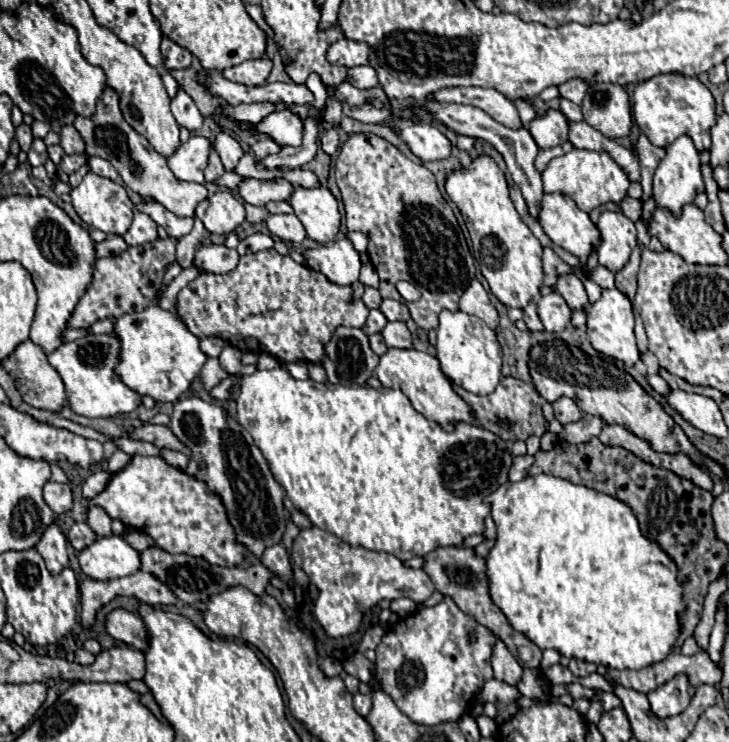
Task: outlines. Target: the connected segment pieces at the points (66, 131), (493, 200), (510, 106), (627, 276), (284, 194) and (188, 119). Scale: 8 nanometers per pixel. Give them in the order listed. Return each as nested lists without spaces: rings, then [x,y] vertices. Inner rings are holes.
[[[72,124],[60,128],[58,134],[60,134],[60,146],[64,148],[66,154],[84,154],[84,142]]]
[[[480,154],[470,166],[448,172],[446,192],[462,212],[472,240],[474,258],[482,276],[490,284],[492,294],[504,306],[514,308],[524,308],[530,300],[538,298],[542,286],[542,244],[518,216],[514,202],[510,200],[508,182],[496,160],[488,154]]]
[[[442,88],[426,100],[444,102],[444,104],[472,104],[488,112],[494,120],[508,128],[520,128],[522,122],[514,108],[514,102],[490,88]]]
[[[634,248],[628,264],[622,270],[616,272],[616,288],[620,292],[624,292],[630,302],[634,300],[634,294],[636,294],[636,274],[638,274],[638,266],[640,266],[640,248]]]
[[[242,178],[242,182],[238,184],[238,194],[248,204],[264,206],[270,200],[288,200],[292,194],[292,184],[284,178],[276,180]]]
[[[178,88],[178,94],[172,98],[172,114],[176,122],[188,130],[198,130],[204,120],[194,100],[182,88]]]

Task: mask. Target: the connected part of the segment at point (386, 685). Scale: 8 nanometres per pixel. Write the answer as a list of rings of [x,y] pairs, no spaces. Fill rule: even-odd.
[[[446,596],[440,604],[432,608],[424,608],[420,612],[414,612],[408,618],[398,620],[382,638],[382,642],[376,648],[376,674],[374,680],[382,684],[382,690],[396,702],[396,706],[416,724],[434,726],[440,722],[456,722],[466,712],[468,706],[472,706],[474,692],[492,678],[492,666],[490,666],[490,654],[494,644],[494,634],[480,626],[472,616],[464,614],[450,596]],[[468,632],[476,632],[476,642],[468,642]]]

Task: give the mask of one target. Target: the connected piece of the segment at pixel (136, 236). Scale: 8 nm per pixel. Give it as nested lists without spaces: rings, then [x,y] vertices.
[[[136,212],[134,220],[132,220],[132,226],[128,228],[128,232],[122,238],[124,238],[124,242],[128,246],[138,246],[138,244],[144,244],[144,242],[154,242],[158,238],[156,222],[148,214]]]

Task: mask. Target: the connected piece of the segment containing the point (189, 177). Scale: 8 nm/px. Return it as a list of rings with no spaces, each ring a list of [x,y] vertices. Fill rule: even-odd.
[[[190,136],[188,142],[180,144],[178,150],[168,158],[168,166],[180,182],[204,182],[204,168],[208,164],[210,142],[202,136]]]

